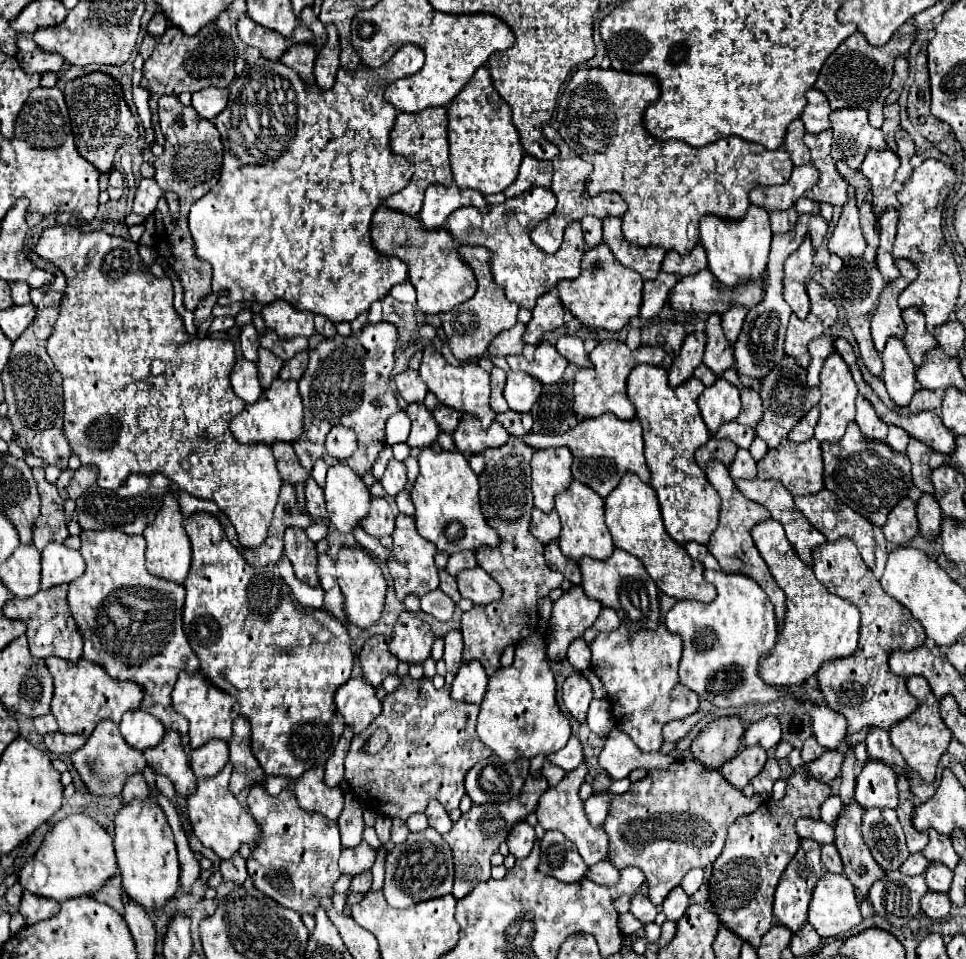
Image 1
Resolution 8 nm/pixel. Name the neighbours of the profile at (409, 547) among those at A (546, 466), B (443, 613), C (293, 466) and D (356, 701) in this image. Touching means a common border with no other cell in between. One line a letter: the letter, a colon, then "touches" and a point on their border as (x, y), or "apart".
A: apart
B: touches (429, 591)
C: apart
D: apart

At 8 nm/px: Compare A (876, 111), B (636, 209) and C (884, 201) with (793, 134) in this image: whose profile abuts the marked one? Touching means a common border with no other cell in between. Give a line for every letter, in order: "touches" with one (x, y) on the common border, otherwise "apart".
A: apart
B: touches (789, 157)
C: apart

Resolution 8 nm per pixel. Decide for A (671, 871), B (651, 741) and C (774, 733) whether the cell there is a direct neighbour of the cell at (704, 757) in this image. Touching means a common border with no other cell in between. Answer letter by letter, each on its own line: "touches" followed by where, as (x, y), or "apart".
A: touches (702, 764)
B: apart
C: touches (743, 736)

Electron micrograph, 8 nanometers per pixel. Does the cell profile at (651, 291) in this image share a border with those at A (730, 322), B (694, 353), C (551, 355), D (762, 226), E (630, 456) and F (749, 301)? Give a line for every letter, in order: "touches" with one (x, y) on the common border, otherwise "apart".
A: apart
B: apart
C: apart
D: apart
E: apart
F: touches (671, 289)

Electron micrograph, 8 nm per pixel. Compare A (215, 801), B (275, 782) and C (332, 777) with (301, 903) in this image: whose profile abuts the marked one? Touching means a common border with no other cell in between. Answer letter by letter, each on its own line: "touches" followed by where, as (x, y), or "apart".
A: touches (258, 823)
B: touches (269, 793)
C: apart

